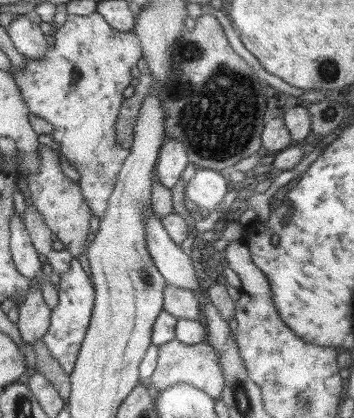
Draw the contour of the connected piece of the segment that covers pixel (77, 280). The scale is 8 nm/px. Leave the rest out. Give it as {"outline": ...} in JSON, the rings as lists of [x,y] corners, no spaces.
{"outline":[[[73,258],[69,270],[60,275],[58,304],[52,309],[49,330],[43,335],[45,346],[49,348],[51,355],[59,361],[67,375],[71,375],[73,372],[81,344],[91,321],[91,310],[93,310],[94,303],[95,289],[92,279],[81,267],[79,259]]]}

